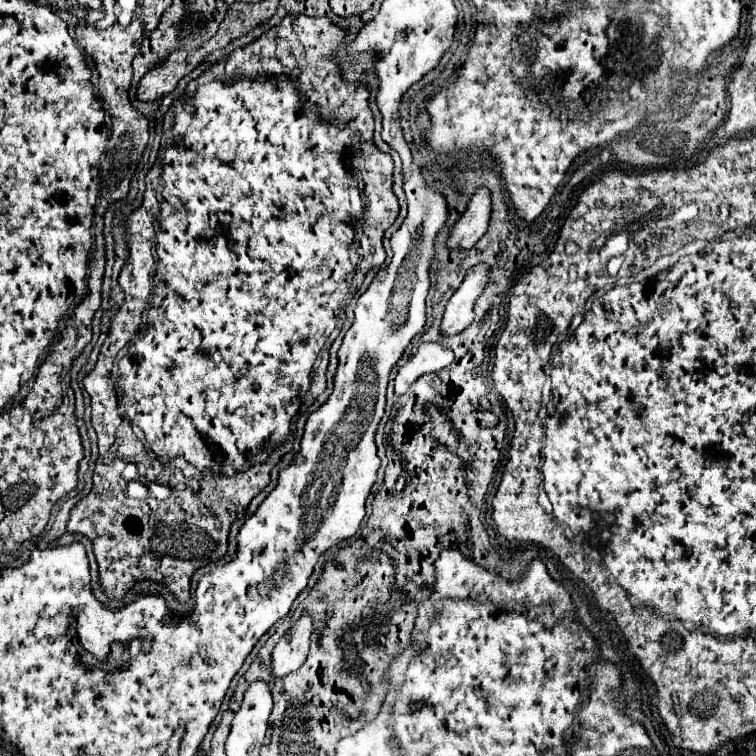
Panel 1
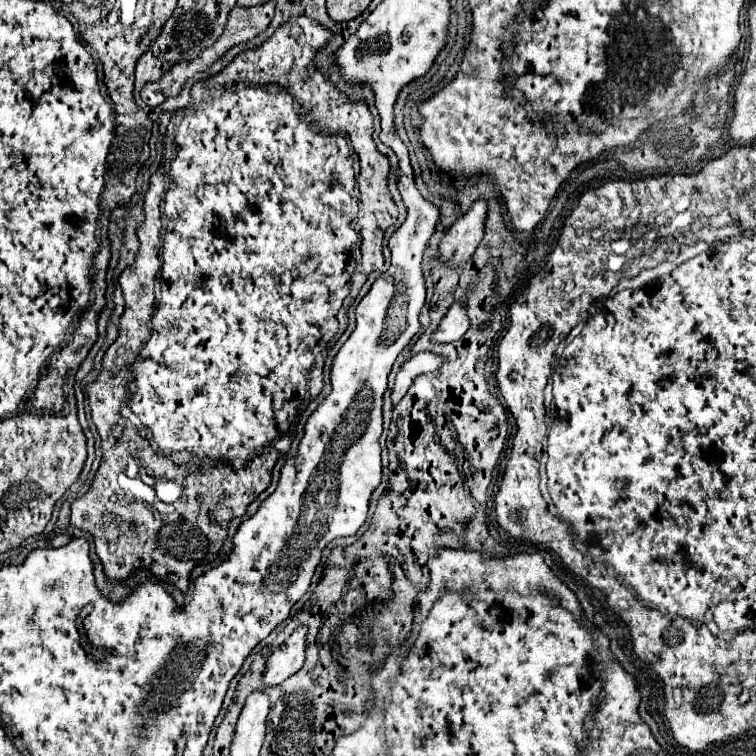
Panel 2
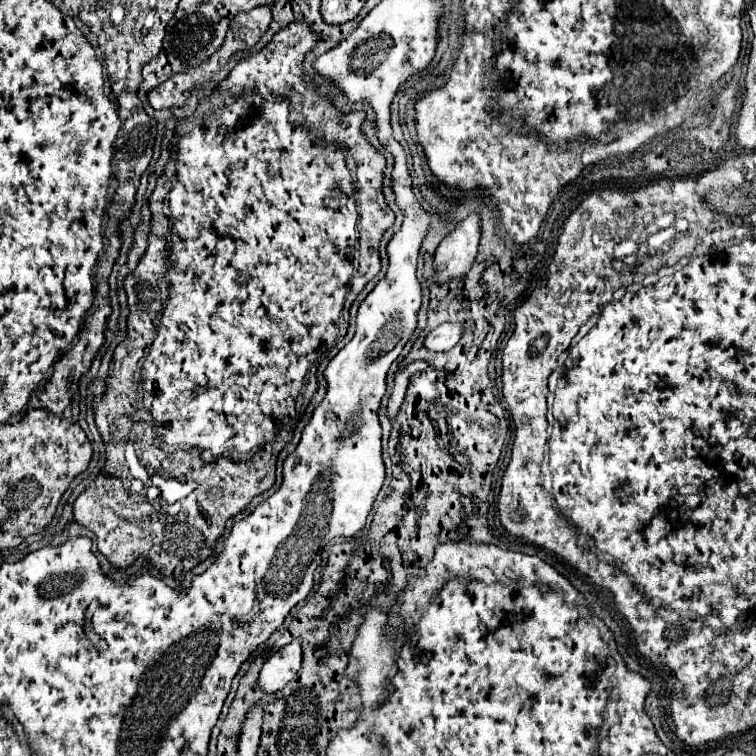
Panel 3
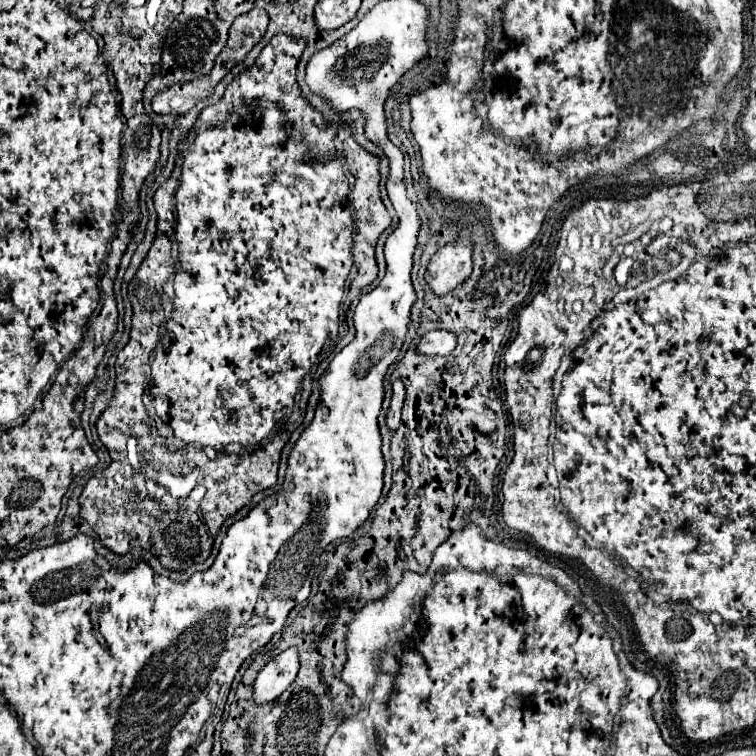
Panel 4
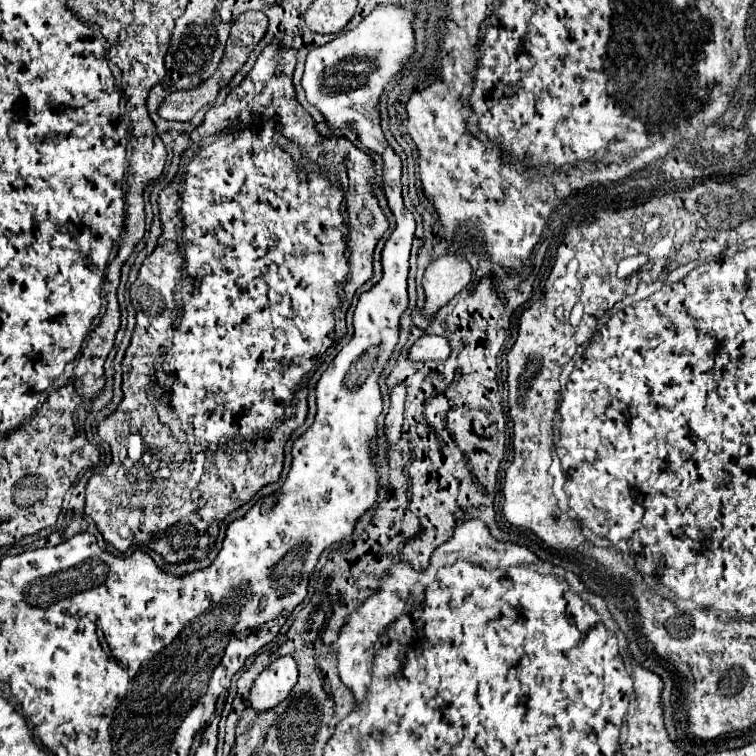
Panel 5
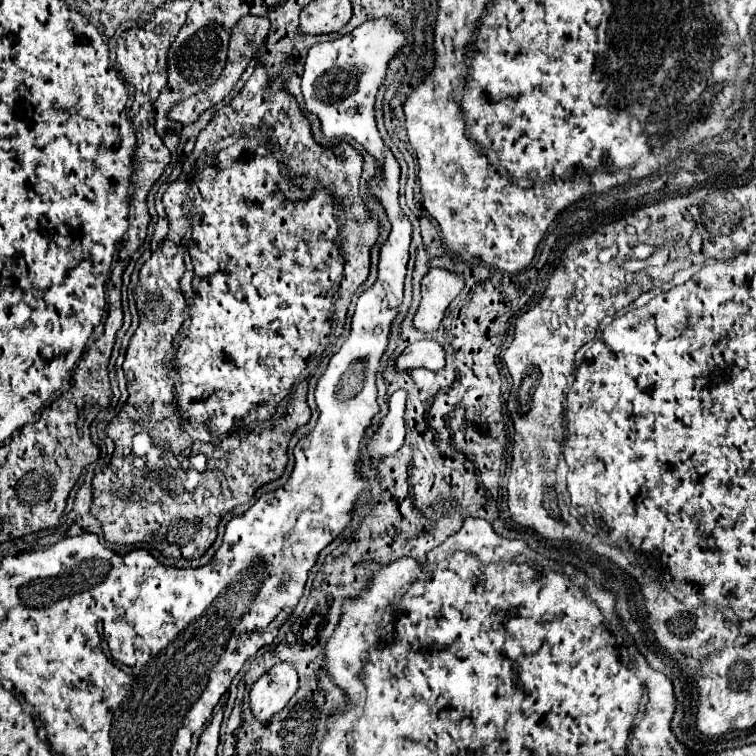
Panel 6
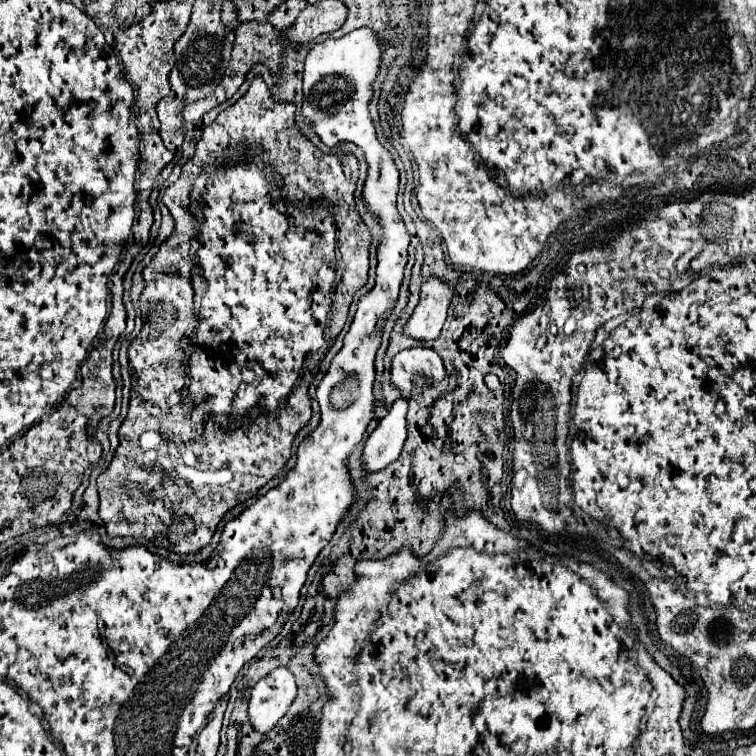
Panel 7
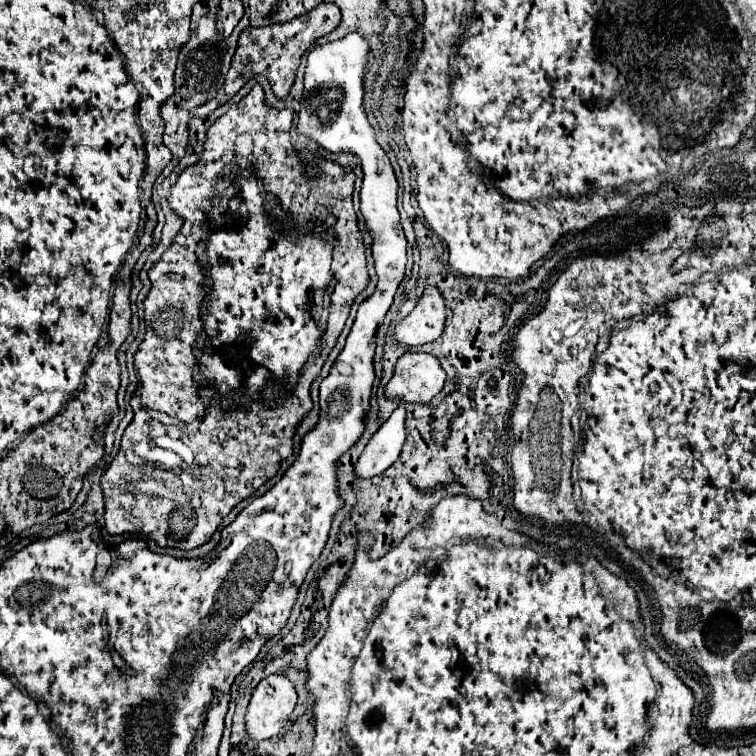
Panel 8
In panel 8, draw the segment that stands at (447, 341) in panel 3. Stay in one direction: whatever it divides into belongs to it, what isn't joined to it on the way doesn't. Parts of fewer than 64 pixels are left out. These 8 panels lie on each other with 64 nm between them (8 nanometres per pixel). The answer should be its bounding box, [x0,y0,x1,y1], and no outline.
[386,352,446,404]

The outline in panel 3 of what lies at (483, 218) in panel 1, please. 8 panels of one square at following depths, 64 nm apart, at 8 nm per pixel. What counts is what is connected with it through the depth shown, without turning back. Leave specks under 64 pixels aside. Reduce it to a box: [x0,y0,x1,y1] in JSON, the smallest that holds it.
[434,214,480,282]

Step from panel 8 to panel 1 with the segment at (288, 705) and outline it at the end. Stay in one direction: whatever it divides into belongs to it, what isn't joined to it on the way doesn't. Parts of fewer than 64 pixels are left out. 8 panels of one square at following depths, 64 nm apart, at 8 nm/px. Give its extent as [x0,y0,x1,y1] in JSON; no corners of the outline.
[272,614,314,676]

